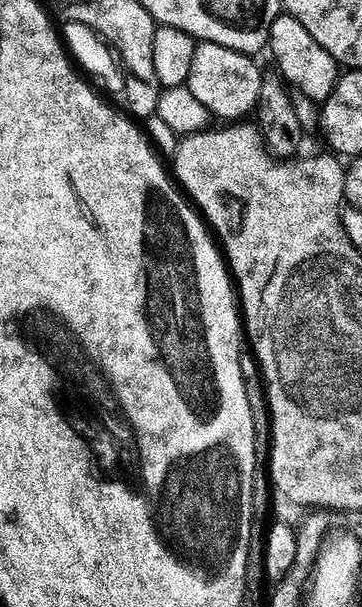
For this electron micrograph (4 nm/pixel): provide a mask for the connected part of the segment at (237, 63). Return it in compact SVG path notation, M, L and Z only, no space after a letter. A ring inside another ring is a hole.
M199 42L193 52L193 65L189 68L189 76L185 85L201 104L205 104L208 115L219 120L243 120L247 113L254 111L259 105L259 93L265 77L259 71L256 59L250 54L242 54L233 48L225 48L221 44Z

